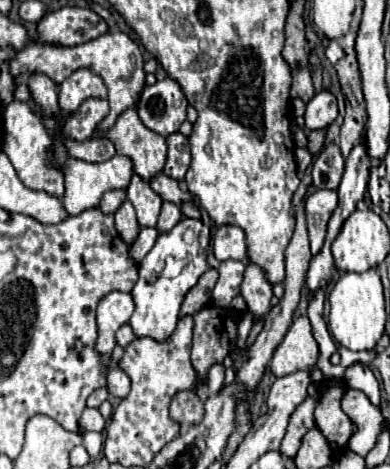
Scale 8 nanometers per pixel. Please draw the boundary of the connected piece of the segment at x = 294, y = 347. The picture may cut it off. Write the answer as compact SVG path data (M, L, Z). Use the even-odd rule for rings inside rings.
M307 316L293 320L289 332L273 354L269 364L275 376L287 376L297 370L313 370L317 366L319 346L311 334L311 324Z

